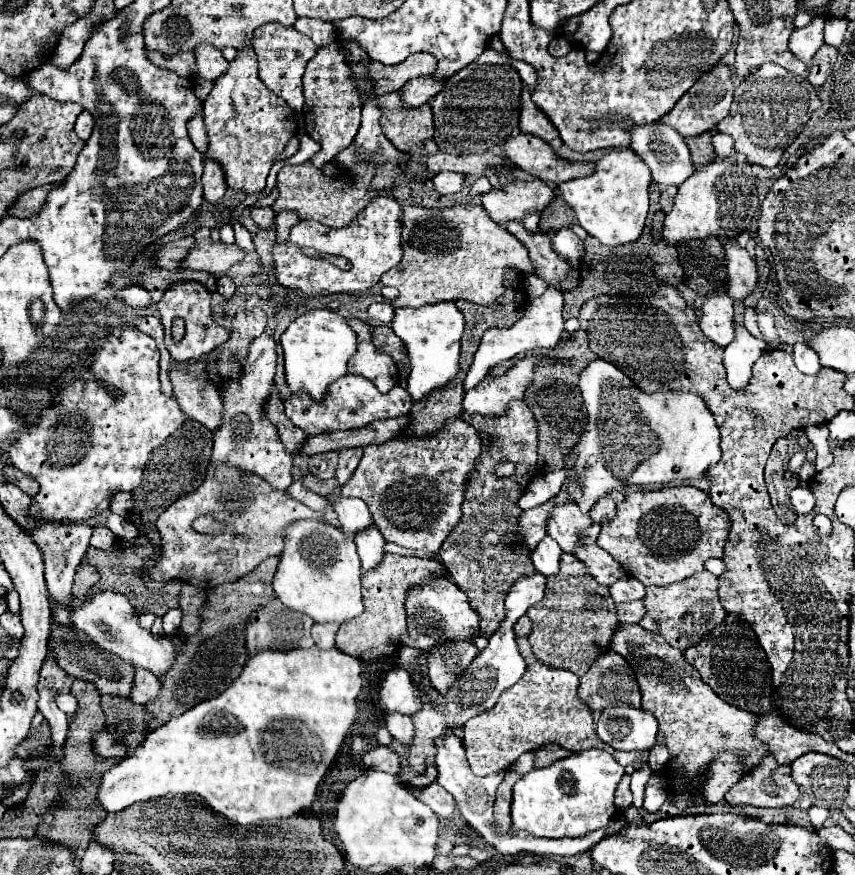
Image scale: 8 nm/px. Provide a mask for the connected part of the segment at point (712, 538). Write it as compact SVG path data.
M667 487L661 491L629 493L617 505L617 517L601 525L597 537L599 547L605 549L623 569L649 585L671 585L695 573L701 573L705 561L723 557L723 547L729 537L729 515L711 503L711 497L697 487Z

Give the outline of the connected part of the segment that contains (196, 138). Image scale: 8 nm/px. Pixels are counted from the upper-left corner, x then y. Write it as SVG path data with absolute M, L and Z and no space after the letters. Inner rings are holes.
M199 113L199 115L193 117L189 123L191 123L191 125L189 125L189 137L191 137L191 141L197 145L197 149L199 149L199 152L205 157L209 139L207 135L205 135L205 129L203 129L203 115Z

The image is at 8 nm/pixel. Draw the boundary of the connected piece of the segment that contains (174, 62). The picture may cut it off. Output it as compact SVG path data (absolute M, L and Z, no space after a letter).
M149 51L149 59L153 65L159 65L161 69L171 69L171 71L179 73L181 77L195 77L197 75L195 55L191 51L169 55L169 57L165 57L163 53L157 53L157 51Z

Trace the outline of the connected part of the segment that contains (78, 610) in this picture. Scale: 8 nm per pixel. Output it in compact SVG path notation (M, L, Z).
M103 589L103 591L91 593L89 599L83 599L79 603L71 603L69 613L71 613L69 617L71 617L73 625L79 631L83 631L87 637L91 637L97 645L101 645L101 649L119 657L121 661L127 661L133 667L147 669L155 677L163 679L167 675L167 671L171 669L171 665L175 663L177 649L175 649L171 637L167 637L167 635L155 637L149 629L143 629L139 625L139 615L131 607L129 599L117 591Z

